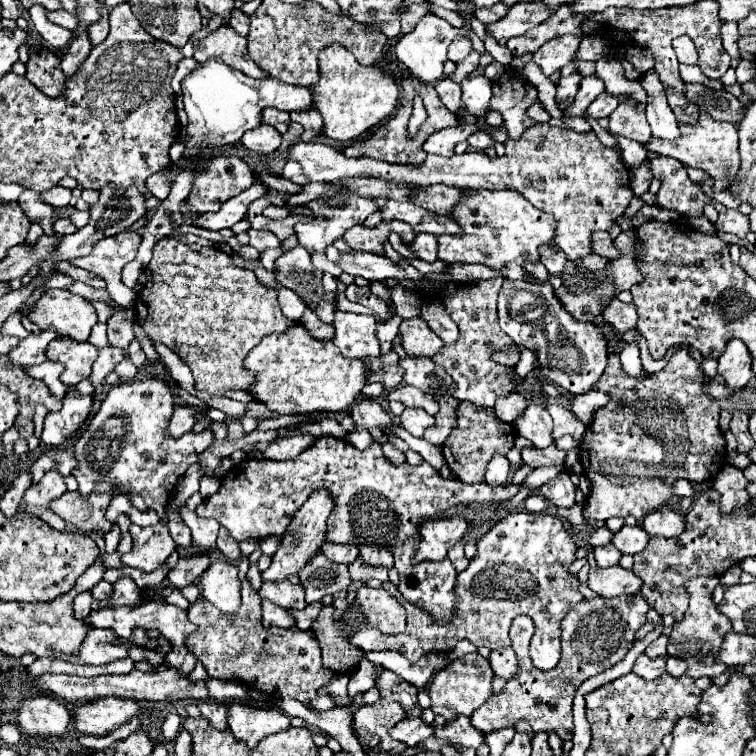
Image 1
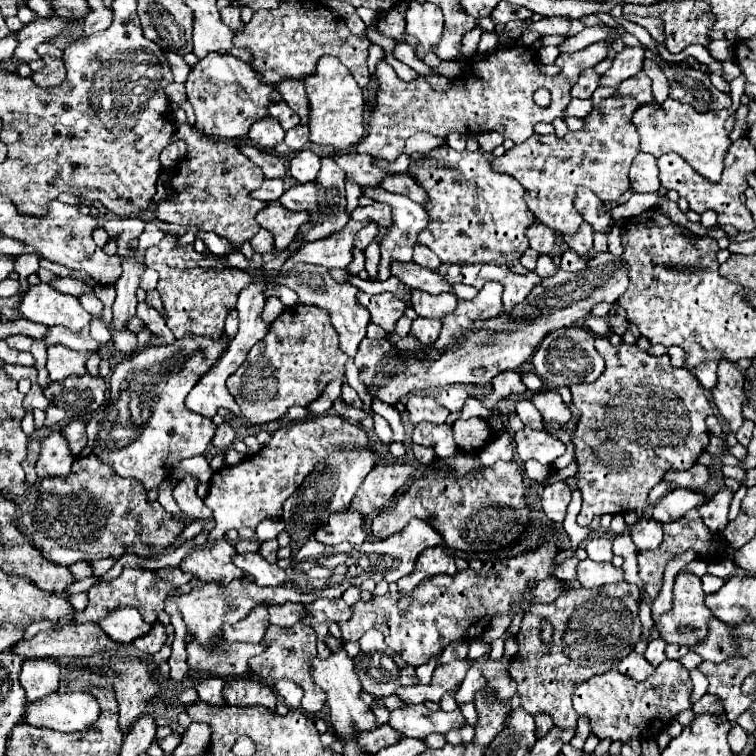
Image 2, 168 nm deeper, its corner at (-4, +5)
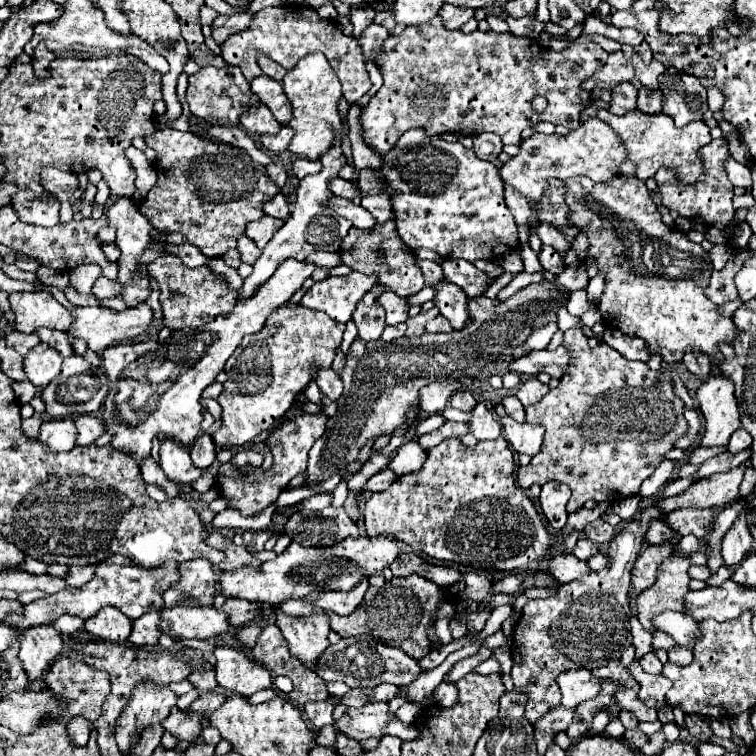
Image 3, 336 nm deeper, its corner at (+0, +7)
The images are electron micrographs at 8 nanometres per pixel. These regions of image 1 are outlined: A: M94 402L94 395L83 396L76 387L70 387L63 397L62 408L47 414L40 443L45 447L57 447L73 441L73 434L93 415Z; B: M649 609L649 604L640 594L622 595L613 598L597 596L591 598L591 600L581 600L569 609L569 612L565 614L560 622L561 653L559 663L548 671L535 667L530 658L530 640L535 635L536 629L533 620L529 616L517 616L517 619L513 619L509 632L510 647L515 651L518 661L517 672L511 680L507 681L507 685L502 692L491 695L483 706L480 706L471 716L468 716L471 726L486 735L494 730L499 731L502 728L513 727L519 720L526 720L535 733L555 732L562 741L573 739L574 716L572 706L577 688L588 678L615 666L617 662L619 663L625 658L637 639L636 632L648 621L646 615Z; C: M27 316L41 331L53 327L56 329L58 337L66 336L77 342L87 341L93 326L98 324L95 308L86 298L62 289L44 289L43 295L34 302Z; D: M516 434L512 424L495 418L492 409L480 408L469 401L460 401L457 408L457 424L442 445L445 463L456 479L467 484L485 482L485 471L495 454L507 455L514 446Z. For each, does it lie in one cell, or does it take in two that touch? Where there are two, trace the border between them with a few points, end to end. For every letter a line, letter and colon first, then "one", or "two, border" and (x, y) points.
A: one
B: one
C: one
D: one

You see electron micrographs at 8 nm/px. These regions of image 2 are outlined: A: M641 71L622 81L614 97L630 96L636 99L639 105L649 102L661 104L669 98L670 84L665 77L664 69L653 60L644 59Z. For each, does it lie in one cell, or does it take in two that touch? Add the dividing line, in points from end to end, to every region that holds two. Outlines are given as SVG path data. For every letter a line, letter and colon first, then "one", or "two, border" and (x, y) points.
A: two, border (642, 67), (644, 73), (651, 81), (651, 93), (654, 101)

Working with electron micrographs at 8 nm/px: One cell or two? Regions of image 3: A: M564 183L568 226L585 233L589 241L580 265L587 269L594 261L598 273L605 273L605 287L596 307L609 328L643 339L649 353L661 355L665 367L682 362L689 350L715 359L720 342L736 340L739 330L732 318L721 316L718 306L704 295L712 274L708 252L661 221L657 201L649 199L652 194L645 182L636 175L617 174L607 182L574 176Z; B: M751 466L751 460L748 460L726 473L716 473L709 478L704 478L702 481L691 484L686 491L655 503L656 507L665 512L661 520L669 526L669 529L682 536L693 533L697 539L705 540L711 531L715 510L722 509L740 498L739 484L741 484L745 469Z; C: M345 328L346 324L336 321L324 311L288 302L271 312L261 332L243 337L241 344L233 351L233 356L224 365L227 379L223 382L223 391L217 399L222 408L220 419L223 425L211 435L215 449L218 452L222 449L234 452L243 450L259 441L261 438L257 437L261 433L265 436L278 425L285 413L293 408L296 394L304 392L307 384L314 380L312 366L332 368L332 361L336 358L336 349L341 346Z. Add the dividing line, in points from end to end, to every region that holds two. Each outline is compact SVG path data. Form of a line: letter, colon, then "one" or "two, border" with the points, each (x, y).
A: one
B: two, border (714, 510), (710, 508), (679, 507), (665, 514)
C: one

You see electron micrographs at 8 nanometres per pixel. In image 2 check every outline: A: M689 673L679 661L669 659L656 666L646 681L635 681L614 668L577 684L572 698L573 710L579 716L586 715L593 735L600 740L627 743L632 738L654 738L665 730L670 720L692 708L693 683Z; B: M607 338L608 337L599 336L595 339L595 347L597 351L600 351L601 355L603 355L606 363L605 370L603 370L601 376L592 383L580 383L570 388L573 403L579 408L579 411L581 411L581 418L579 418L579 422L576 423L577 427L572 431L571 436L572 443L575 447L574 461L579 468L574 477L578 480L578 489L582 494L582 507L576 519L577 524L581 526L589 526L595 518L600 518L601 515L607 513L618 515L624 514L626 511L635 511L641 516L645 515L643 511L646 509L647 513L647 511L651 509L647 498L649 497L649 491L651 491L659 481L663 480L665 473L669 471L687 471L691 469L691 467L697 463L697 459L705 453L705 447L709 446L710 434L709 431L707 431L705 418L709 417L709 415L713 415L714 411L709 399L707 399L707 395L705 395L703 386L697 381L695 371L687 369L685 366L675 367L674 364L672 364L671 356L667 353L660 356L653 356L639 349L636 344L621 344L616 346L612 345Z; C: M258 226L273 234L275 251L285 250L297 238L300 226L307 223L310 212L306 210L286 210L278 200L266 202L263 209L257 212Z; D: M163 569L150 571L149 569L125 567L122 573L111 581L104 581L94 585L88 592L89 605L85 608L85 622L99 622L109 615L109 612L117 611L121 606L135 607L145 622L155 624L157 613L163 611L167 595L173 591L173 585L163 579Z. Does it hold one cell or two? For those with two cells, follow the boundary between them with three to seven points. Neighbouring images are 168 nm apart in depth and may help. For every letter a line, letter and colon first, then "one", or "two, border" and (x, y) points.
A: one
B: one
C: one
D: one

